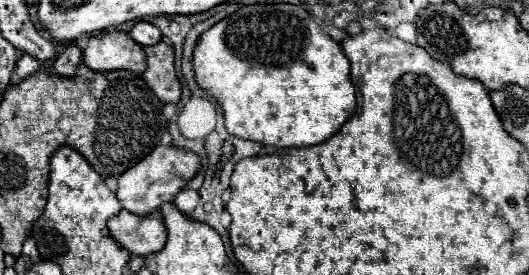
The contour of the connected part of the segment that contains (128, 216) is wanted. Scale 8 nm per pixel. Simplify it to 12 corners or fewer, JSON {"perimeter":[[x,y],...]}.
{"perimeter":[[122,209],[108,221],[112,237],[132,255],[164,249],[160,211],[134,215]]}

